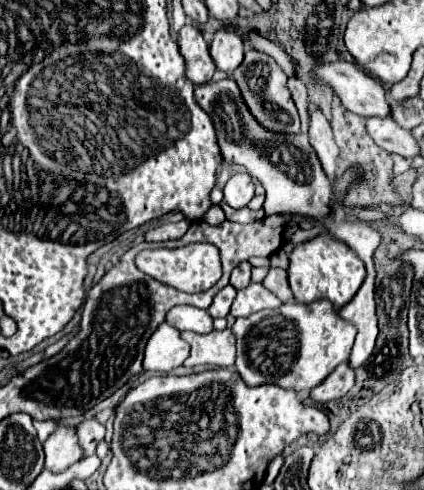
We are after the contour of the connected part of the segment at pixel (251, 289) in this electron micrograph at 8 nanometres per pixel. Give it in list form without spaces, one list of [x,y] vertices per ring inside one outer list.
[[[251,282],[247,288],[237,292],[231,306],[231,314],[235,318],[241,318],[265,308],[275,308],[275,306],[281,306],[281,300],[275,294],[271,294],[263,284]]]

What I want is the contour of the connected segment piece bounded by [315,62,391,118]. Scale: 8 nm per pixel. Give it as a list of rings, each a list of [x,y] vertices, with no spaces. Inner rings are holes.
[[[331,62],[315,66],[315,74],[343,100],[343,106],[363,118],[389,116],[391,106],[387,102],[383,86],[349,62]]]

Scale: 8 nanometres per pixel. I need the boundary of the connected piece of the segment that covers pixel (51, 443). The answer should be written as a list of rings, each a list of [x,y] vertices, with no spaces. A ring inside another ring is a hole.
[[[59,424],[55,432],[45,440],[45,468],[51,472],[63,472],[73,462],[83,458],[83,448],[79,446],[77,432],[71,426]]]

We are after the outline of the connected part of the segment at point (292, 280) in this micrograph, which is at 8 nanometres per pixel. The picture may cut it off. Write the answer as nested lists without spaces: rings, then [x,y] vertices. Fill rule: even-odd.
[[[321,232],[319,236],[295,246],[295,250],[289,254],[287,274],[289,274],[289,286],[297,302],[309,304],[327,298],[333,302],[335,310],[339,310],[355,296],[359,286],[363,284],[365,264],[345,242],[333,238],[327,232]]]

